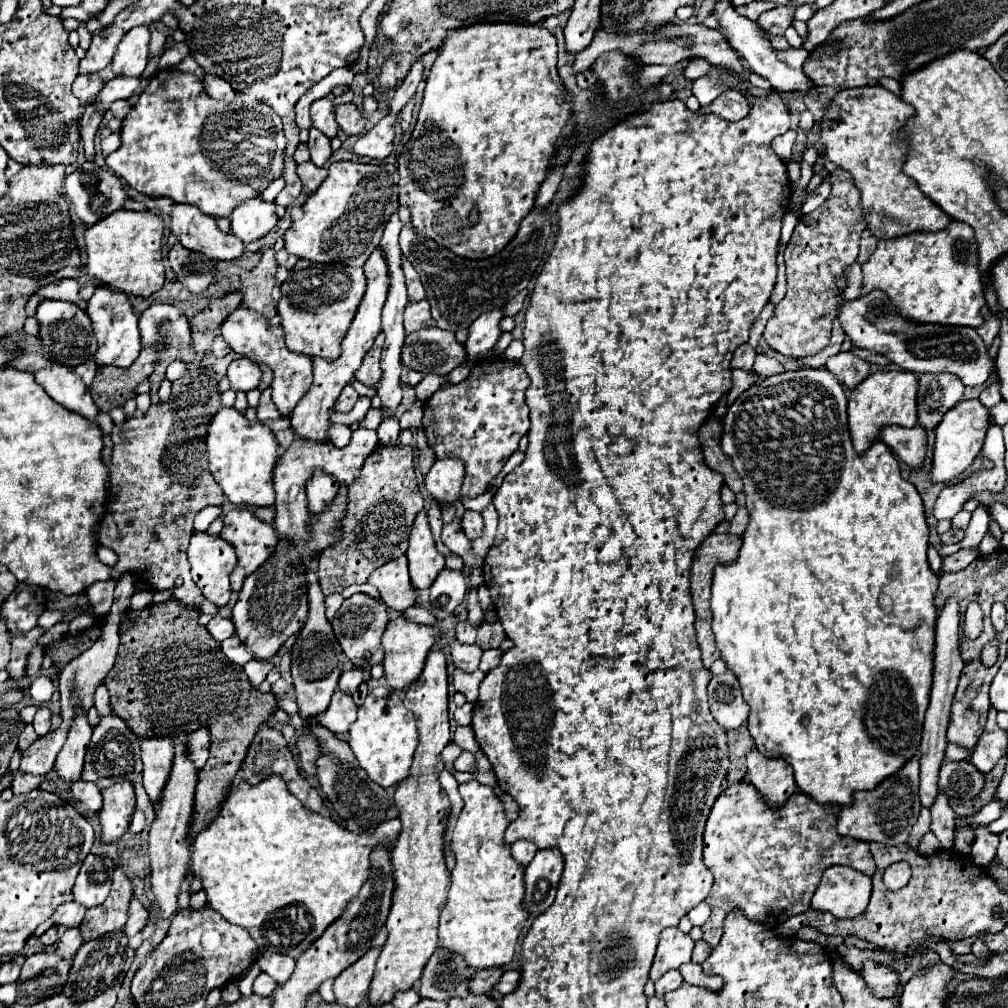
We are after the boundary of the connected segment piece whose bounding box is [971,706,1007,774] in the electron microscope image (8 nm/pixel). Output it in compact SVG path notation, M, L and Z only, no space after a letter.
M991 706L987 712L987 724L981 734L981 740L977 742L971 754L971 764L983 774L991 772L997 760L1007 752L1007 732L997 726L995 714L997 710Z

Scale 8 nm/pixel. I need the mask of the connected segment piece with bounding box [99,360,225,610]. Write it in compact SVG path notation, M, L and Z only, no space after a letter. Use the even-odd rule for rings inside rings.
M195 360L189 366L189 374L175 380L173 400L151 406L147 412L137 410L133 416L127 416L123 428L113 428L111 490L99 528L99 542L119 556L119 562L113 566L113 578L133 572L149 590L169 590L177 602L197 610L205 598L191 580L187 564L193 518L201 508L223 504L225 500L207 470L201 442L205 424L221 406L219 396L215 372L205 362ZM175 578L183 578L181 588L175 588Z

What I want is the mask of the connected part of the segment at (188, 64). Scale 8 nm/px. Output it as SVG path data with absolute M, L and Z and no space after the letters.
M185 56L185 60L177 66L179 70L183 70L183 72L187 72L187 74L195 74L195 76L199 76L199 80L203 80L203 68L191 58L191 56Z

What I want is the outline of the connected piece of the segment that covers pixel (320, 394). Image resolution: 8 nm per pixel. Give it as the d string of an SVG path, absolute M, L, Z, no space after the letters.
M377 248L369 256L369 260L363 264L363 272L367 278L367 290L365 290L365 296L361 298L361 304L357 308L357 316L353 318L353 324L341 344L341 356L335 362L329 362L323 358L313 358L315 380L313 380L309 392L297 404L297 408L293 408L293 416L291 416L291 426L297 432L297 436L305 436L305 438L317 440L317 442L327 440L327 428L329 428L327 418L333 412L335 400L341 394L341 390L351 382L353 374L361 366L363 356L369 352L369 348L373 346L373 340L381 332L381 308L383 308L385 296L389 292L389 268L385 264L385 254L381 252L381 248Z

